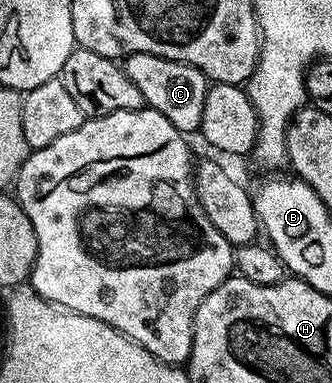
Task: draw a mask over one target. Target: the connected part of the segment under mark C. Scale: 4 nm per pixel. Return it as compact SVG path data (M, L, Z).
M135 53L126 55L123 66L127 77L131 77L131 82L143 93L145 105L152 107L154 111L163 113L175 129L182 133L196 132L203 121L203 105L207 101L211 83L206 79L203 72L195 69L186 63L164 59L151 53Z

